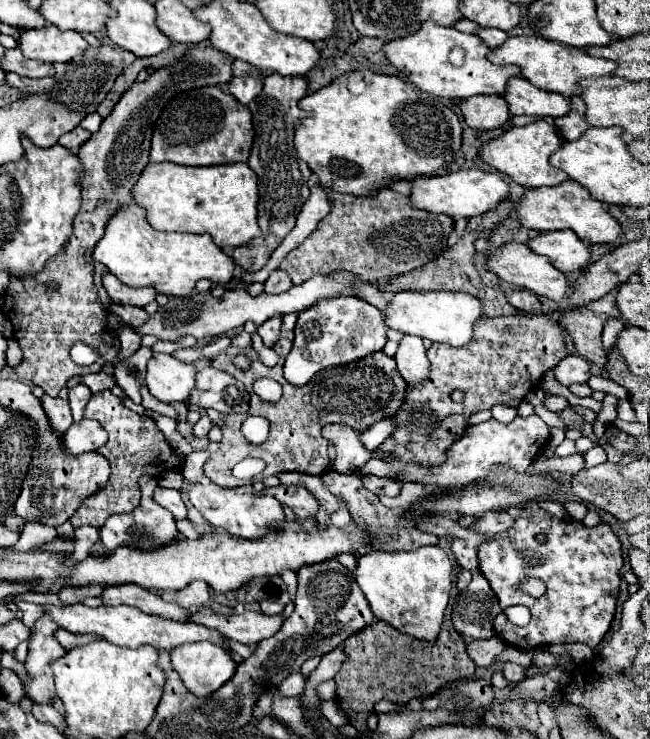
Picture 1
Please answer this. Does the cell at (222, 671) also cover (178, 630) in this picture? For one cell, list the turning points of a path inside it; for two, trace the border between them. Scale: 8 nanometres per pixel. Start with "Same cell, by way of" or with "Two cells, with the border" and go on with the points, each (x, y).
Two cells, with the border (170, 652), (184, 643), (198, 641), (210, 641), (210, 643), (229, 651)

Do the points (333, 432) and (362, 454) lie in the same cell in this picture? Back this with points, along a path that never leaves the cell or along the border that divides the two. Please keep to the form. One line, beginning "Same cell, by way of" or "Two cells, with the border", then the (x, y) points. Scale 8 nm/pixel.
Same cell, by way of (345, 444)

